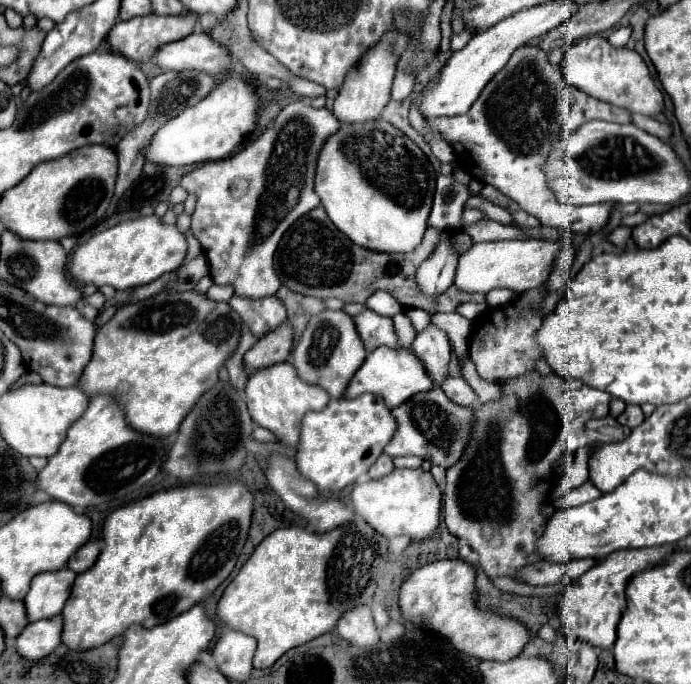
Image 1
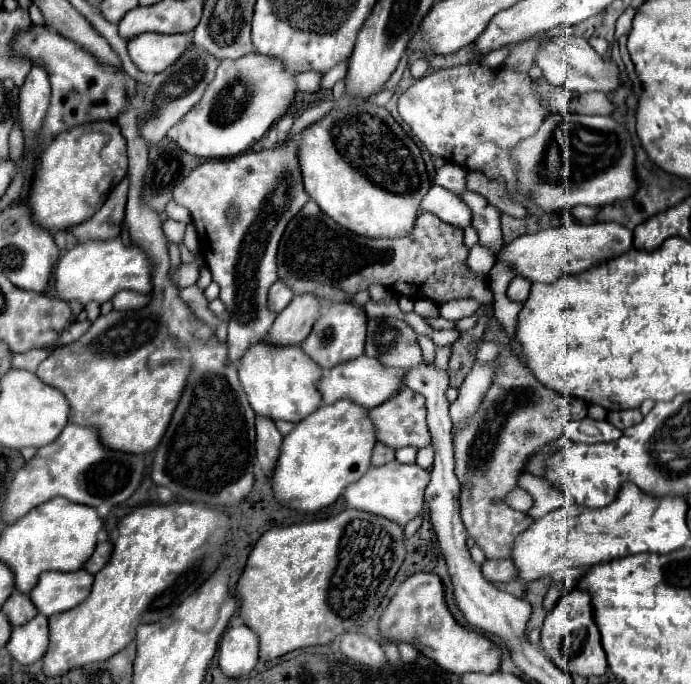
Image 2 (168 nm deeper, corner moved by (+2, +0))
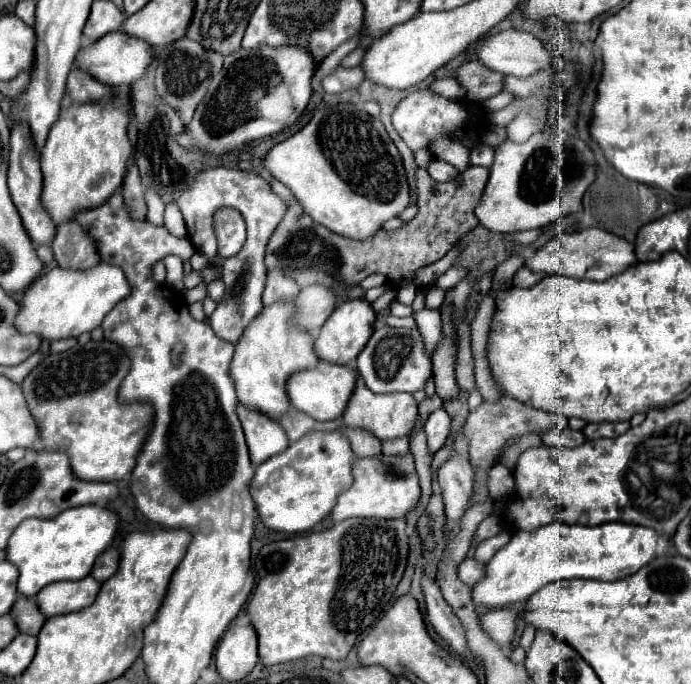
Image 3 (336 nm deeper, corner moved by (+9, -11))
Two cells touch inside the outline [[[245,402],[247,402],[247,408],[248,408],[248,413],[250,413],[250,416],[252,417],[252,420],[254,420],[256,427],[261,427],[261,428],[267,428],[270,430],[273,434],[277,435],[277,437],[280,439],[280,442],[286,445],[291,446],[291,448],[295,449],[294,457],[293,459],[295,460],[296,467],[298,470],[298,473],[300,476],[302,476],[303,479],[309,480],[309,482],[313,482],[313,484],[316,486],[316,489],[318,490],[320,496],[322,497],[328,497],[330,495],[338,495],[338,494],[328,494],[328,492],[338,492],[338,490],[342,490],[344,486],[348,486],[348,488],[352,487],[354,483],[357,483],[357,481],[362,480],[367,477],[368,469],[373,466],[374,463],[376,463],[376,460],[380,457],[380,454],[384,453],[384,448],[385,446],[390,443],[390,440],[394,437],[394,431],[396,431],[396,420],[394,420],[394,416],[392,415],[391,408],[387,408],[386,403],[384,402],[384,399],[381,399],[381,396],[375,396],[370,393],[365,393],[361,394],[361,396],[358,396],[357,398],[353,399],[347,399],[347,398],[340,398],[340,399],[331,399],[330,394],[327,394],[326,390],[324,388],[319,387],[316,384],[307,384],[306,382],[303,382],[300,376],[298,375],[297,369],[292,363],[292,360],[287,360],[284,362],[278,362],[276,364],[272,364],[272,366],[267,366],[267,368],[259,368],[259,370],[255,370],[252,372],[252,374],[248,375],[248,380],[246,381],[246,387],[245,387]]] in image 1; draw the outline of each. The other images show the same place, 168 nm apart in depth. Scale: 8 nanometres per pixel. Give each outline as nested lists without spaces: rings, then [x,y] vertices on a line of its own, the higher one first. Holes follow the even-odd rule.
[[[292,360],[259,368],[249,374],[244,397],[248,413],[256,427],[267,428],[277,435],[281,443],[291,448],[295,448],[298,444],[303,416],[310,411],[323,410],[331,399],[324,388],[302,381]]]
[[[365,393],[353,399],[330,399],[323,410],[303,416],[293,459],[299,475],[313,482],[320,496],[338,495],[328,492],[338,492],[344,486],[348,489],[366,478],[368,469],[394,437],[394,431],[396,420],[381,396]]]

